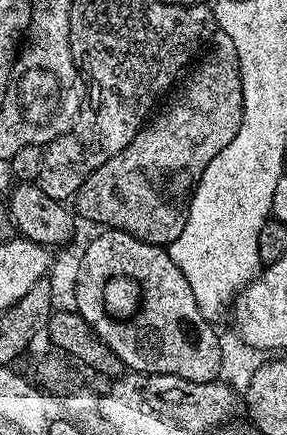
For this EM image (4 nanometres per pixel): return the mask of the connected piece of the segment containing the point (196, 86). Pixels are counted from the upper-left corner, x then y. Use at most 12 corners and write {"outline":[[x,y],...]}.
{"outline":[[238,48],[180,95],[86,176],[77,215],[167,248],[238,136]]}

